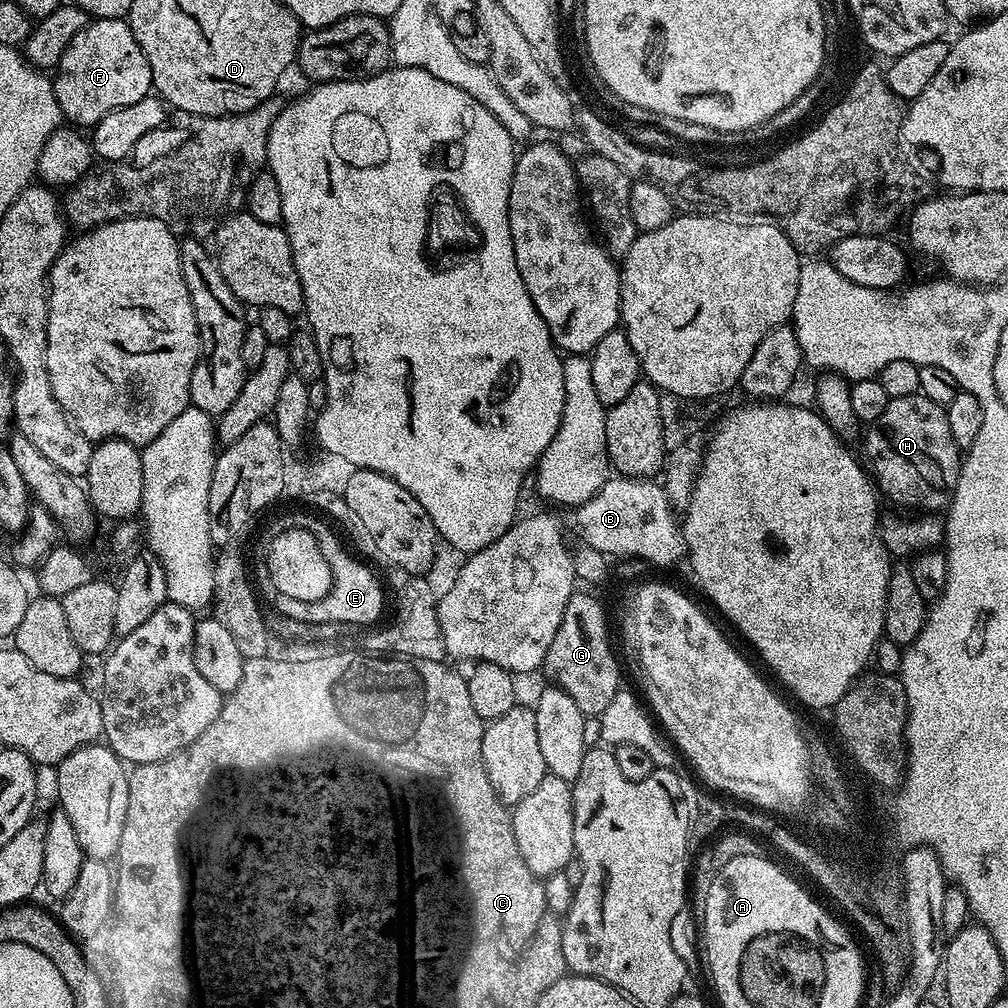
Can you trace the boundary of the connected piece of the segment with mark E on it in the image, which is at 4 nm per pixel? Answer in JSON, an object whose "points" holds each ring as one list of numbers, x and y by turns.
{"points":[[288,512,285,516,280,516,272,524,273,533,283,532,286,528,305,528,326,550,329,561,344,560,344,572,333,571,332,585,330,590,321,600,314,602,302,602,298,598,290,598,279,594,273,595,272,604,277,609,279,615,286,618,298,618,298,622,334,622,335,624,372,624,384,612,384,592,380,589,380,584,376,581,376,576,360,560,348,556,342,541,336,537,336,532,328,524,323,524,316,516,311,516,308,512]]}

